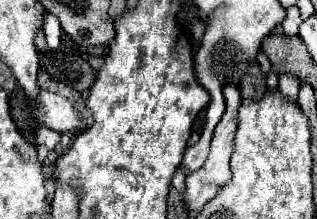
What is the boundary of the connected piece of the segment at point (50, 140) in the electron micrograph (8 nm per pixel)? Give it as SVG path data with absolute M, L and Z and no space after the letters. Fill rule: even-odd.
M40 126L36 130L36 144L42 144L46 148L54 148L58 142L60 142L60 134L58 132L54 132L54 130L46 128L46 126Z

